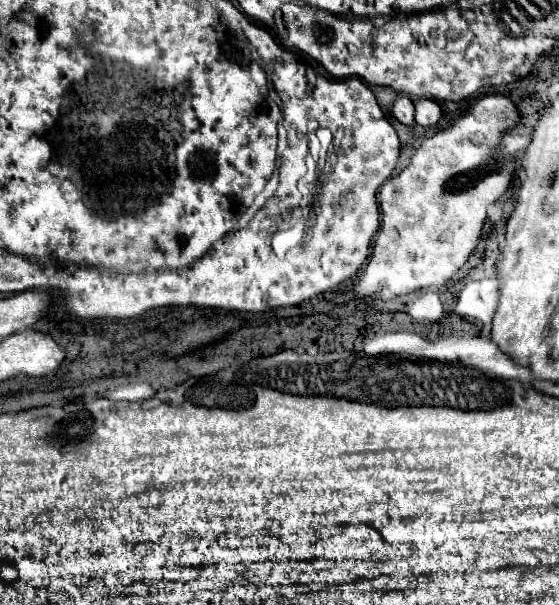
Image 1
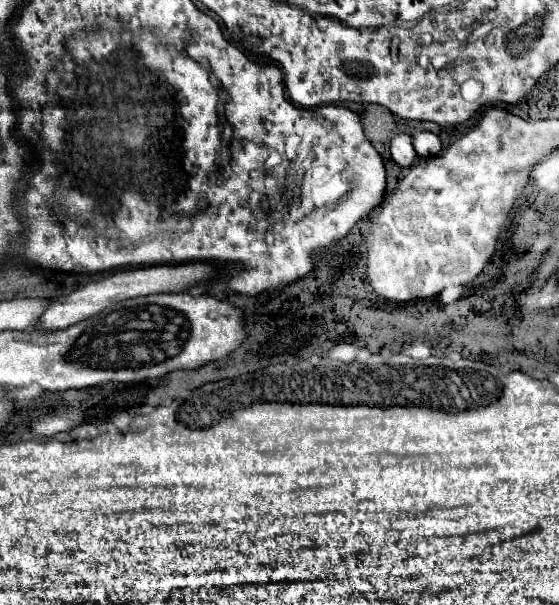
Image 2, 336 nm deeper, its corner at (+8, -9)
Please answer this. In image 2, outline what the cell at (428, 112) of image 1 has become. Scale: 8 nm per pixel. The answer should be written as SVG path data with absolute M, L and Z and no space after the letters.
M416 133L414 135L414 149L420 157L436 157L442 151L442 143L434 133Z

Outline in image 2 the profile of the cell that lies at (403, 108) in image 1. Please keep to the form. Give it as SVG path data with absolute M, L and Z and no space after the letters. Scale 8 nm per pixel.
M400 133L392 139L390 143L390 153L392 153L392 159L400 165L400 167L410 167L414 161L416 161L416 151L412 147L412 137L406 135L406 133Z

